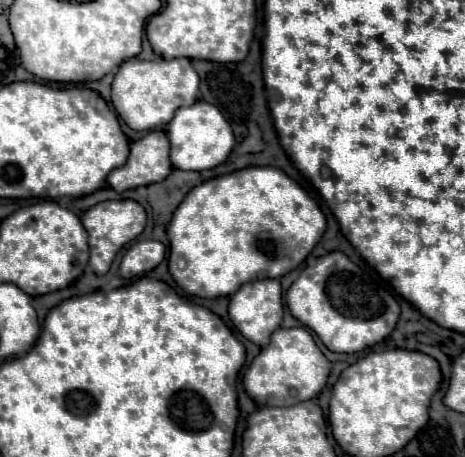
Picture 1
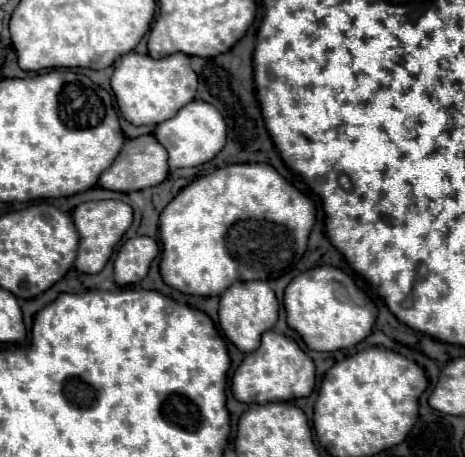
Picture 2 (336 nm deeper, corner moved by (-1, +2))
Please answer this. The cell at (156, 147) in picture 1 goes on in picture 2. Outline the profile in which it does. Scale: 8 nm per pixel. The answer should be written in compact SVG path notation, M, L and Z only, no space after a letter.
M143 135L137 139L127 139L125 145L121 147L115 163L103 173L103 183L99 177L99 185L109 191L121 191L121 193L131 193L131 191L141 191L147 187L155 187L165 181L169 173L167 167L167 151L159 147L159 141L153 135Z

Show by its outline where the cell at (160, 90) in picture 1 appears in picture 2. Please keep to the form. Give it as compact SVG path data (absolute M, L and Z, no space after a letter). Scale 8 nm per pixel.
M135 51L119 57L115 61L115 71L111 75L111 89L115 93L121 115L133 125L159 125L171 119L175 111L195 99L197 75L189 65L189 57L183 53L173 53L163 59L153 59L151 55L139 55Z

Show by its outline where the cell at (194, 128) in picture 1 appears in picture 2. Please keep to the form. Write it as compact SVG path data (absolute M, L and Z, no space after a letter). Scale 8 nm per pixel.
M191 101L183 109L177 111L175 117L163 121L155 129L155 139L169 153L169 167L197 167L211 161L225 145L227 127L223 123L221 113L205 101Z

